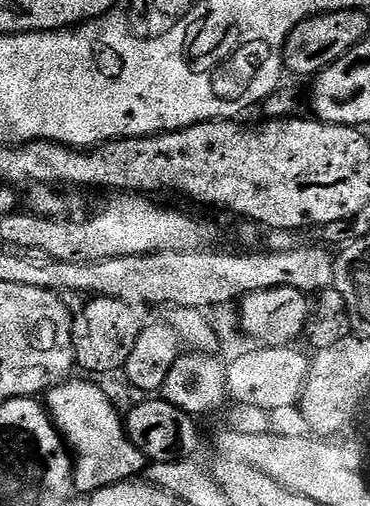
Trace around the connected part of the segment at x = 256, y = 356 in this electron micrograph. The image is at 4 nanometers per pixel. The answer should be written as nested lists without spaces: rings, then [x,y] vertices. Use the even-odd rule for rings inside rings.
[[[295,346],[255,348],[237,357],[233,363],[227,364],[226,385],[228,398],[232,403],[255,405],[258,409],[266,409],[273,413],[284,411],[287,407],[295,408],[304,391],[304,382],[308,376],[309,356],[295,351]]]

